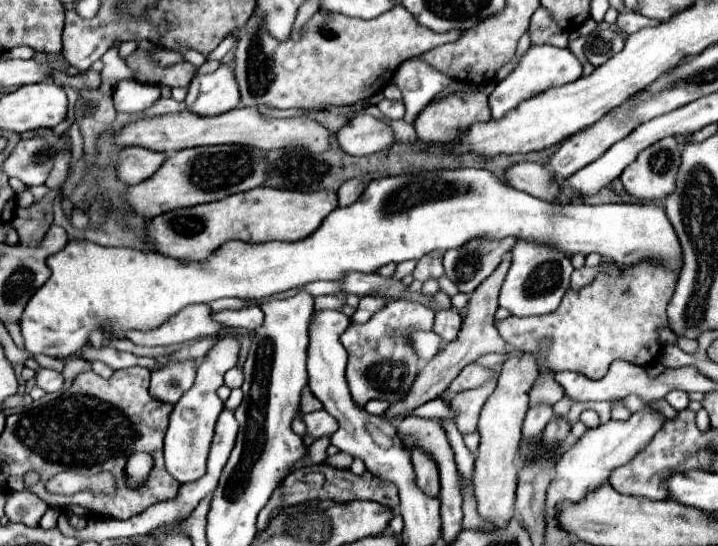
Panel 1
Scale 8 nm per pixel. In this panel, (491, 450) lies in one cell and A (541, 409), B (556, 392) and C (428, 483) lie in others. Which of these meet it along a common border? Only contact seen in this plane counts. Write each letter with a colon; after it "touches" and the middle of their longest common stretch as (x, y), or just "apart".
A: touches (523, 422)
B: touches (531, 388)
C: apart

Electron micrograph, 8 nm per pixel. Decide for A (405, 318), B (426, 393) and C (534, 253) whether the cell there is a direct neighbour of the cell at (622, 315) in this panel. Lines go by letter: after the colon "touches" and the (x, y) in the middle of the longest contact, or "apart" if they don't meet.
A: apart
B: touches (501, 336)
C: touches (543, 314)

